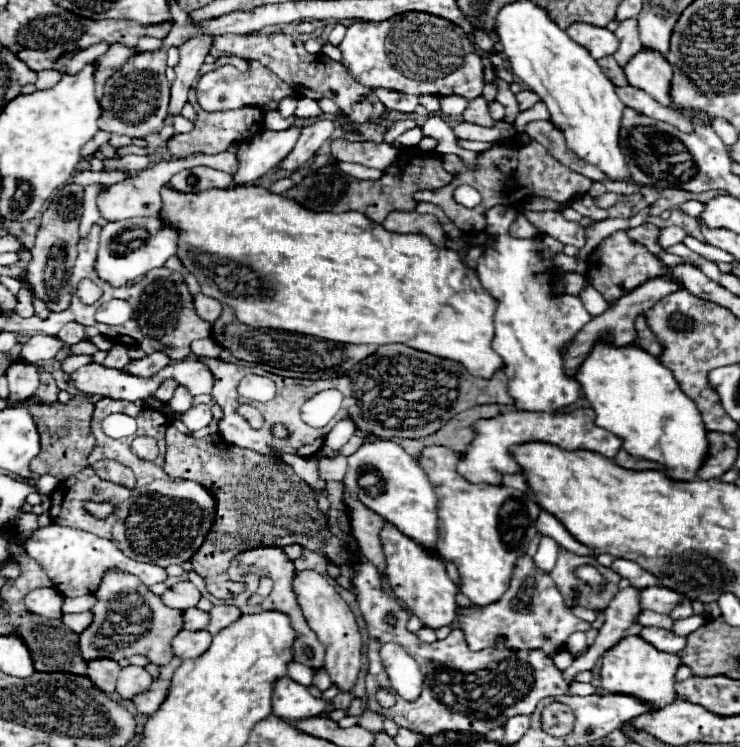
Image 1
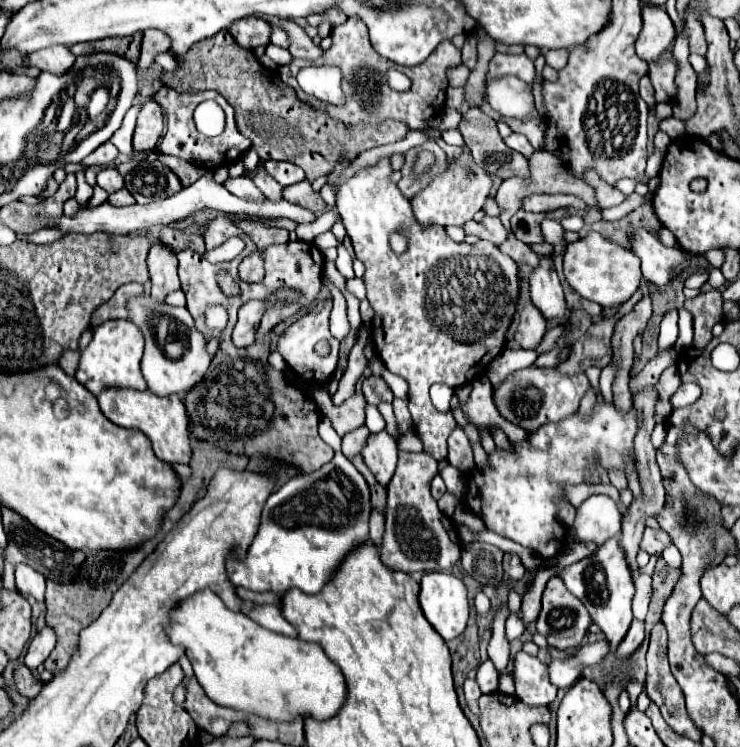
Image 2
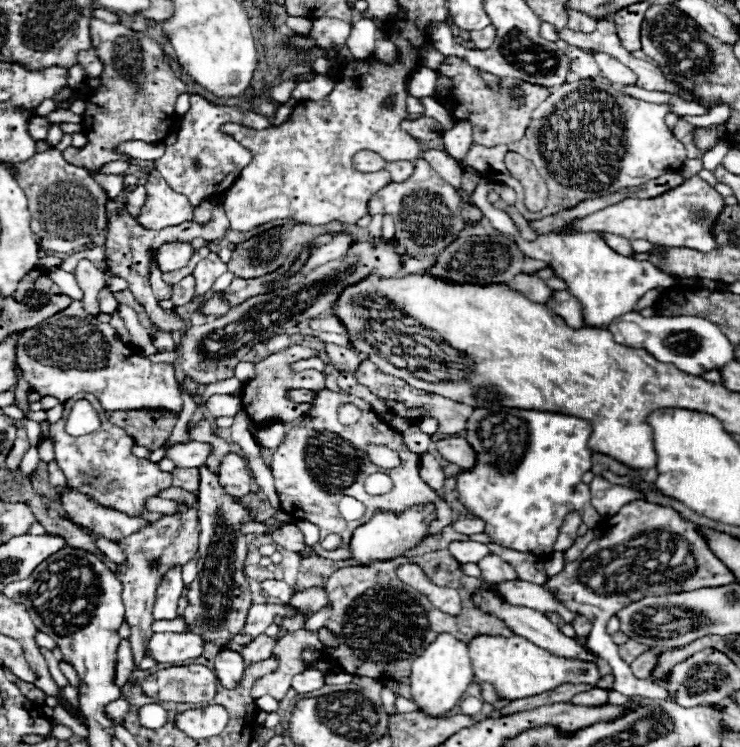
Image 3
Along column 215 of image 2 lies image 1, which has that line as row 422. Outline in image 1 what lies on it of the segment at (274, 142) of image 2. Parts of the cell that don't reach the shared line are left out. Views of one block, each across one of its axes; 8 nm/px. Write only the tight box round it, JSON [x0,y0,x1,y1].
[28,396,96,480]

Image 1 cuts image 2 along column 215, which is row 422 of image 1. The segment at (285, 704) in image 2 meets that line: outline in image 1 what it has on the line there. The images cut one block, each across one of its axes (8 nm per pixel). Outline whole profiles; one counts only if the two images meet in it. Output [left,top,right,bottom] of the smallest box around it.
[576,340,708,480]

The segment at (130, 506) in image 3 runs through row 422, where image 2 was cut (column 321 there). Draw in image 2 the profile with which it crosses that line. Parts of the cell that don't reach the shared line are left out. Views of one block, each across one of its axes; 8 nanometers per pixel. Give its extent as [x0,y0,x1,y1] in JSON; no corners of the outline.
[280,18,462,132]

